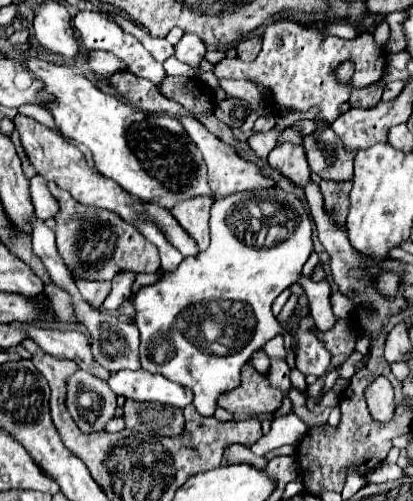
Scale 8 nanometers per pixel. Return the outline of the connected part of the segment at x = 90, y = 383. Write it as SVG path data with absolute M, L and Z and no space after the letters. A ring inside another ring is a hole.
M78 370L68 380L66 406L76 426L84 434L102 432L116 412L116 394L104 380Z

